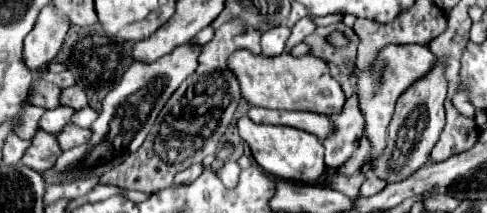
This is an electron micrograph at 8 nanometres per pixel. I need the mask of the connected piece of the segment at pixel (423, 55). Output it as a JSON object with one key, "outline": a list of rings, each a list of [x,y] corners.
{"outline":[[[414,44],[414,46],[386,46],[378,54],[378,60],[384,64],[384,70],[378,74],[360,72],[358,68],[354,70],[354,78],[358,80],[356,84],[358,84],[358,92],[360,92],[360,108],[364,114],[366,134],[374,146],[372,156],[378,156],[382,152],[382,148],[386,146],[386,130],[392,120],[398,96],[402,92],[406,92],[406,88],[410,88],[410,84],[414,84],[416,80],[426,76],[430,72],[430,68],[434,68],[436,56],[430,52],[430,48]]]}

